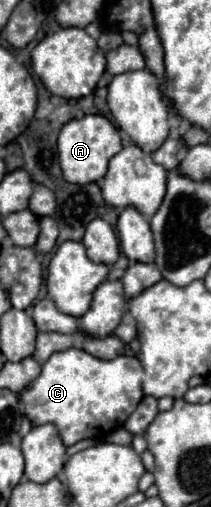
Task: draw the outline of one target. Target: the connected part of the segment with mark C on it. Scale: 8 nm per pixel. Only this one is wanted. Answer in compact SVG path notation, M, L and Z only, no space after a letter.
M68 348L64 352L56 352L48 358L48 362L42 366L42 374L20 394L20 400L24 402L26 416L32 424L56 424L60 438L66 446L76 444L84 438L102 438L104 434L112 432L114 428L120 428L126 418L136 410L136 406L142 400L142 364L138 358L130 356L118 356L116 360L100 360L88 354L86 350Z

